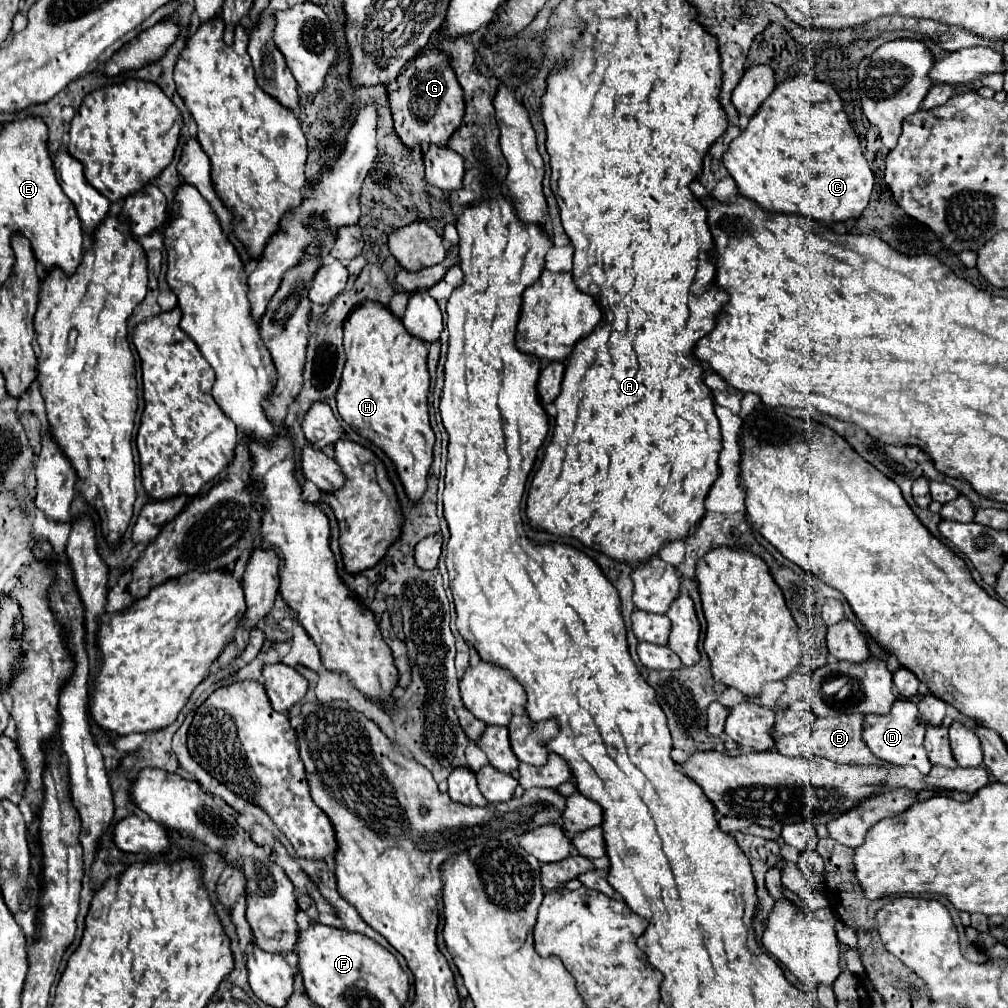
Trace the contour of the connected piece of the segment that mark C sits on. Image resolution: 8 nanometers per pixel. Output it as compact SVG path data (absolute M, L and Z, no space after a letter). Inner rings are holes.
M759 64L745 70L741 82L737 84L731 96L739 114L747 116L753 114L747 128L729 144L727 152L723 154L723 164L737 182L739 192L749 200L757 202L767 212L783 212L783 214L799 212L825 224L859 218L869 204L875 178L861 152L859 136L849 124L839 94L831 84L811 80L809 76L793 76L783 80L775 90L773 88L775 88L775 72L771 70L771 66Z

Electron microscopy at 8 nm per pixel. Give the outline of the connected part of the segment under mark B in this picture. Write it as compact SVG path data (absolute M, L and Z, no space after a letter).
M847 714L847 716L827 716L827 718L817 718L813 724L783 736L777 740L777 750L785 756L821 756L827 760L833 760L837 764L861 764L861 766L883 766L883 760L879 760L877 756L873 756L873 752L867 748L867 744L861 738L863 732L863 714Z

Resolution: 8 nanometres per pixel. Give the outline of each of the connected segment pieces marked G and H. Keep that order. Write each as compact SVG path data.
M425 48L397 76L399 88L389 92L389 106L395 120L395 132L405 146L423 146L429 142L447 144L449 136L461 126L465 112L463 90L451 66L451 60L439 48Z
M427 290L411 294L403 324L387 306L373 300L359 304L343 324L347 362L337 390L337 410L351 428L383 448L383 452L395 462L411 500L423 496L427 488L425 478L433 462L431 452L435 434L429 426L427 410L427 344L435 342L441 330L443 322L439 302Z

